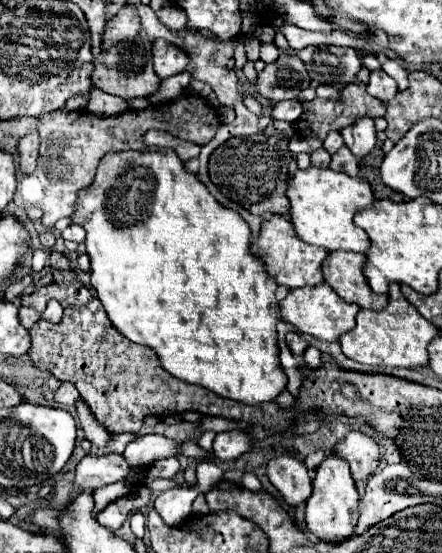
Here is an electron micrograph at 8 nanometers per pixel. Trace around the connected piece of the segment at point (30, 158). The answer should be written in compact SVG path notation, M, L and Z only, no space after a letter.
M26 134L18 140L18 156L20 156L20 172L30 174L36 168L38 158L38 134Z

